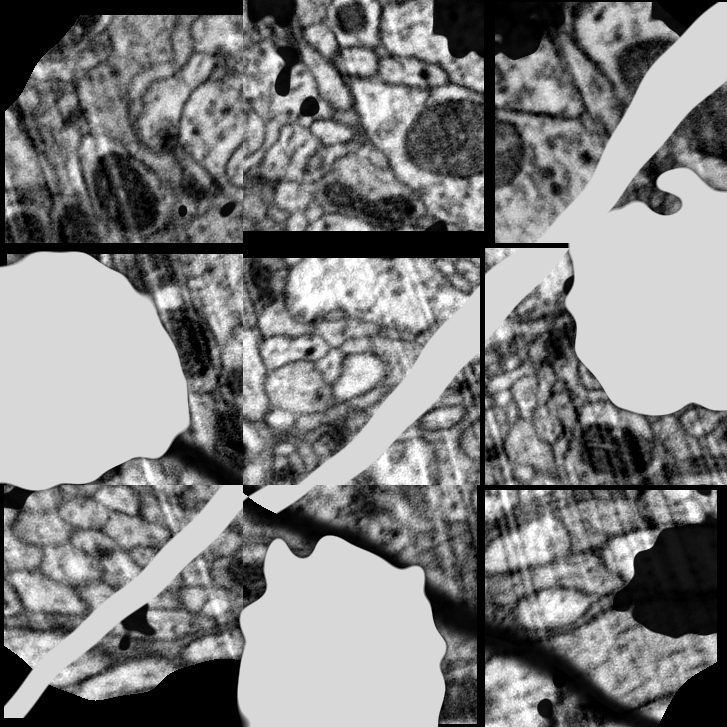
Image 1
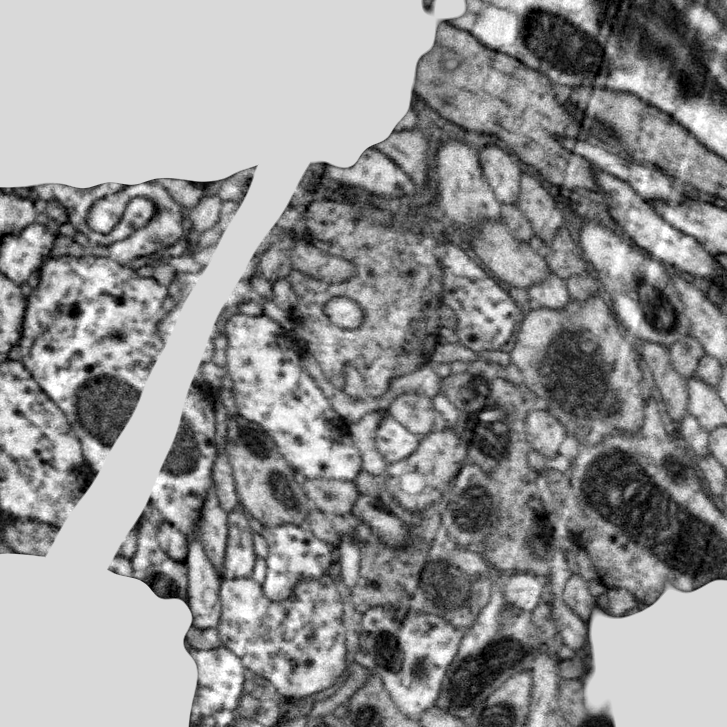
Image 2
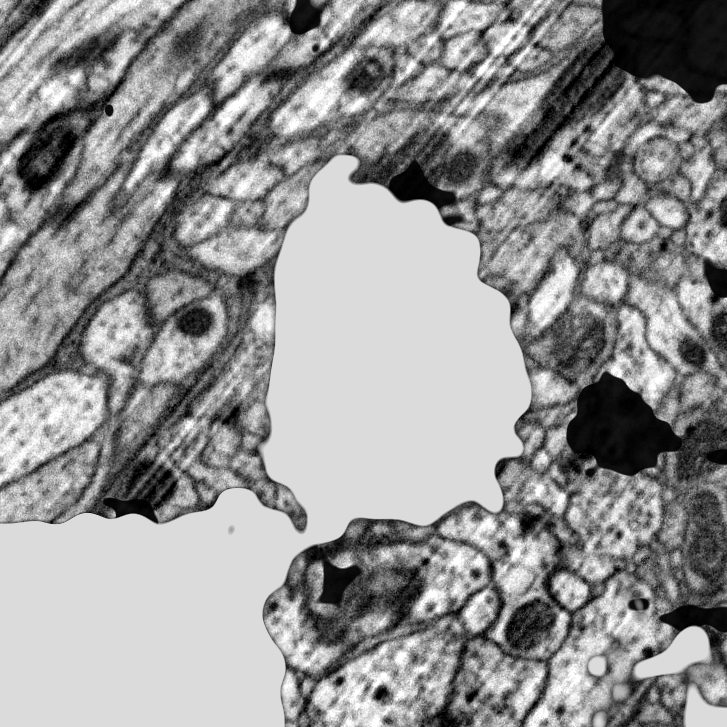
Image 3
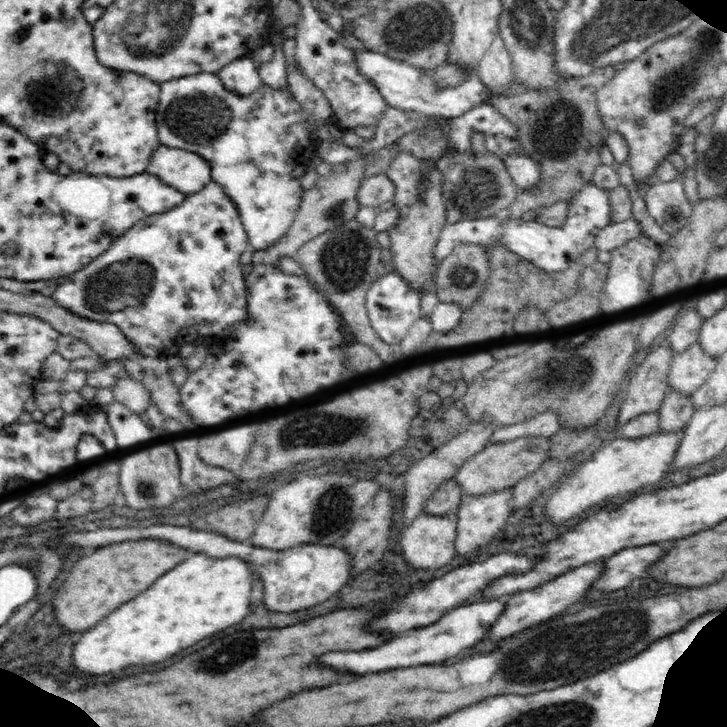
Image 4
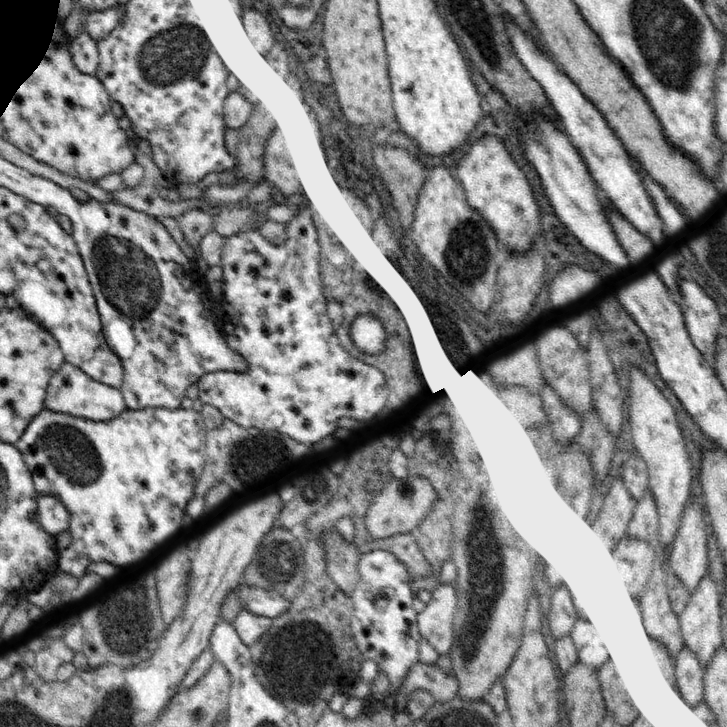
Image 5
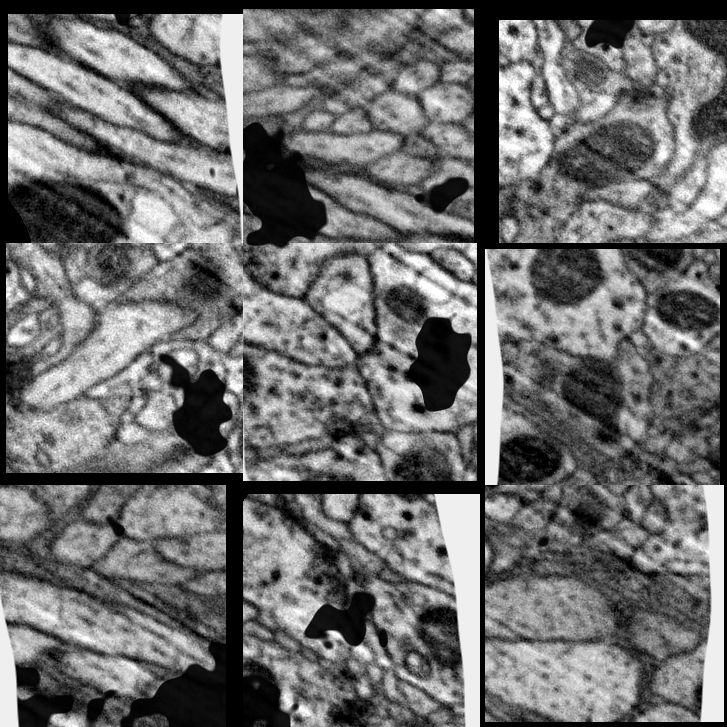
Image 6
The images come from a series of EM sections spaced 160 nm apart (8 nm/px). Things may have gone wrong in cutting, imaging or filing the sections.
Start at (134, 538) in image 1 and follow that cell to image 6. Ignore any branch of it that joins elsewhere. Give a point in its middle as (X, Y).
(405, 113)

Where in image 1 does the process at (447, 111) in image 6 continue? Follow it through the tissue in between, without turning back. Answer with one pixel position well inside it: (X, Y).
(85, 511)

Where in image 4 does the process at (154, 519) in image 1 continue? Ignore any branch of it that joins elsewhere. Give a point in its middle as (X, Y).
(648, 383)

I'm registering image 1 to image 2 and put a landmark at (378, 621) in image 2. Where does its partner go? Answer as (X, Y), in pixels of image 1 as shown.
(188, 197)

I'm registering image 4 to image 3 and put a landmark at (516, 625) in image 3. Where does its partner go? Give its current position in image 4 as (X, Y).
(192, 124)

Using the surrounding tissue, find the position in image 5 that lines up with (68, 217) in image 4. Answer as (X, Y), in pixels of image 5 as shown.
(44, 289)

